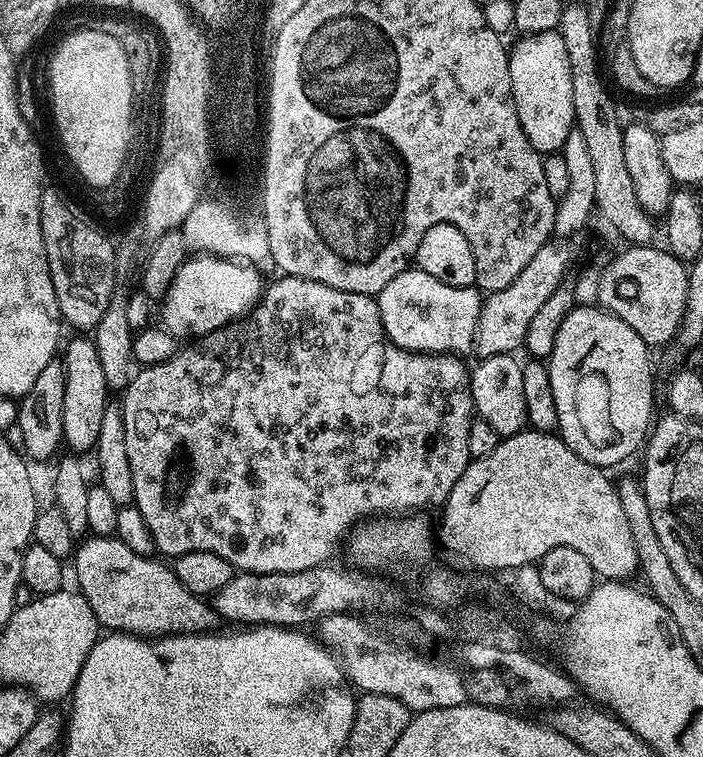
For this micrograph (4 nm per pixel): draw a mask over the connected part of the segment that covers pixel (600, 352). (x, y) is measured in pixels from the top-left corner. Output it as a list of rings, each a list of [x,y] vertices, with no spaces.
[[[573,306],[570,314],[566,314],[566,318],[562,318],[562,326],[558,326],[558,338],[554,342],[554,350],[548,355],[546,361],[550,374],[550,390],[554,390],[554,406],[558,406],[558,435],[561,440],[566,442],[566,446],[570,446],[570,450],[574,450],[574,454],[586,458],[586,462],[601,466],[620,464],[627,456],[632,456],[635,452],[637,455],[641,451],[654,424],[654,415],[652,416],[652,360],[648,357],[650,345],[642,342],[642,338],[638,338],[638,334],[634,334],[634,330],[630,330],[630,326],[626,326],[626,322],[622,322],[622,318],[605,312],[599,306],[580,307]]]

